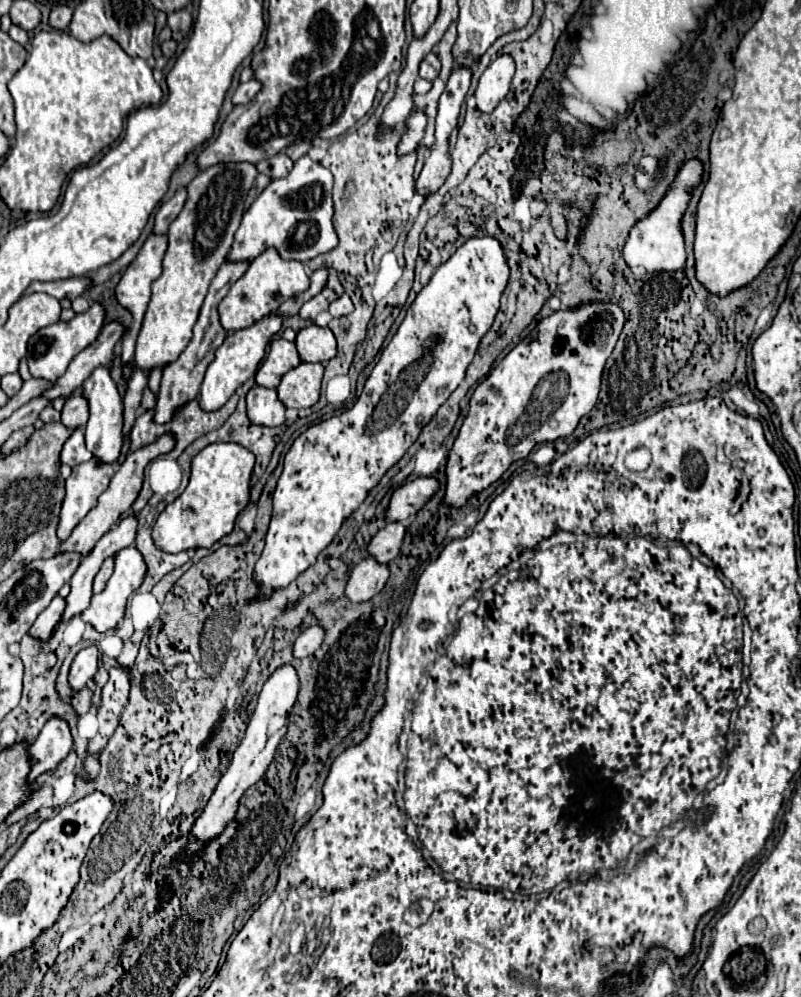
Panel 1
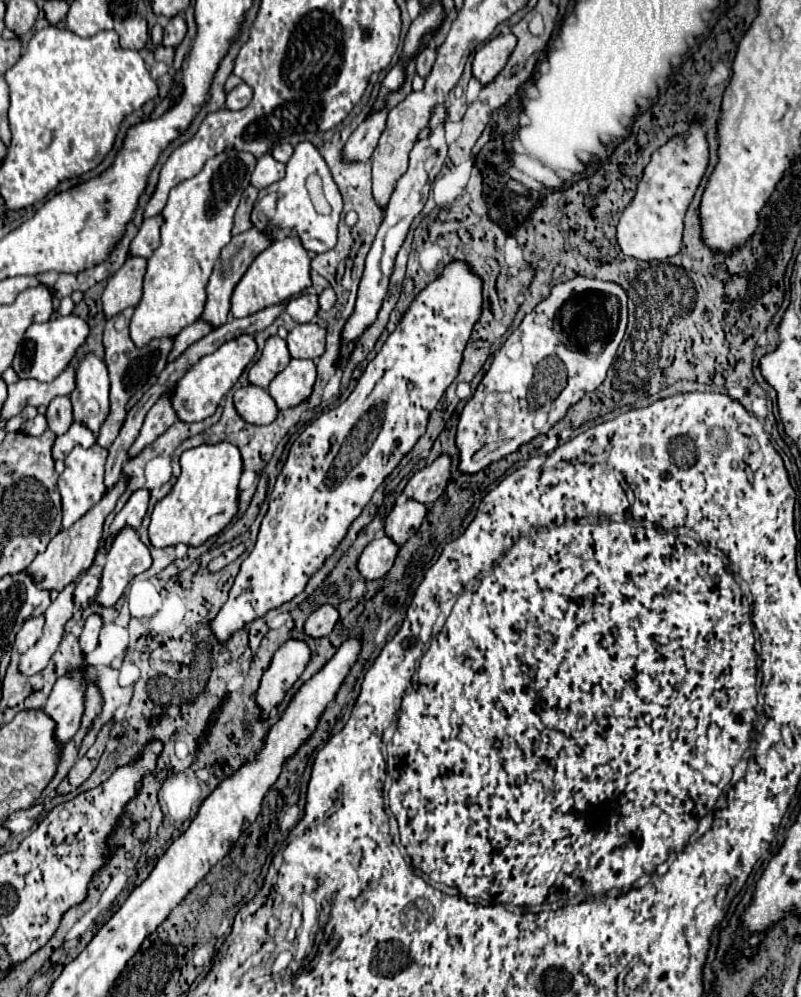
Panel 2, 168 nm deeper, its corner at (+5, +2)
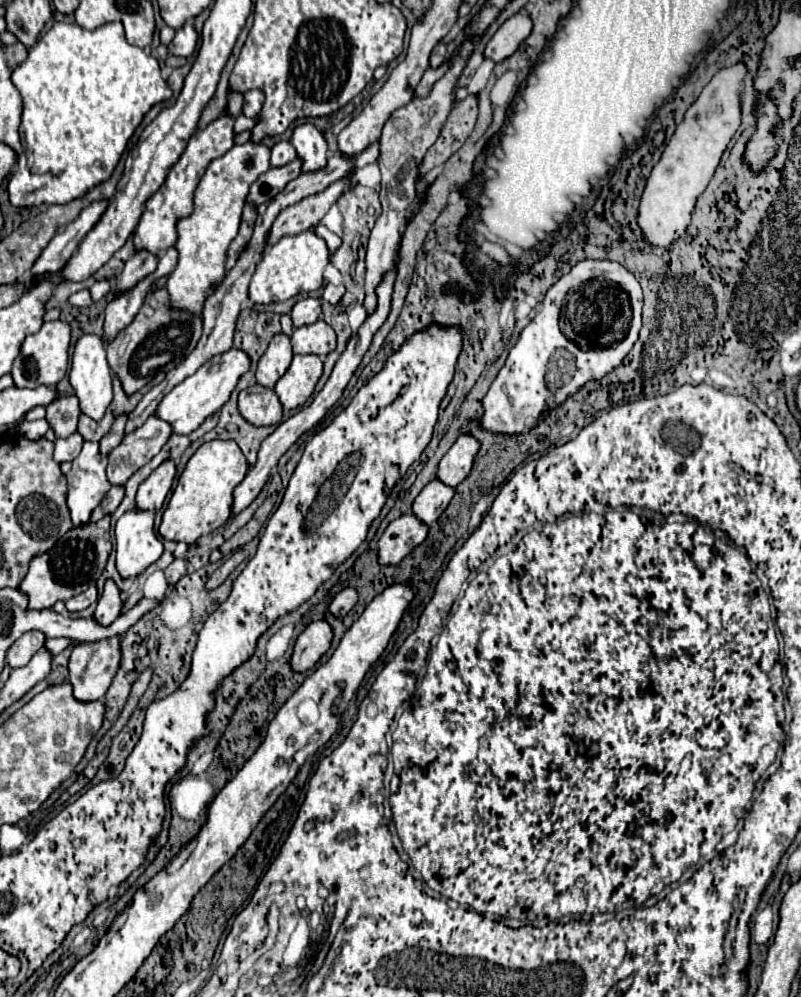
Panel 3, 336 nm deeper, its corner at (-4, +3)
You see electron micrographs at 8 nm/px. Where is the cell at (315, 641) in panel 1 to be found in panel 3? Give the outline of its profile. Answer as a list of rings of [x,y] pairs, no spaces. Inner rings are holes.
[[[342,589],[334,599],[332,599],[332,603],[330,603],[330,613],[334,615],[334,617],[338,617],[338,619],[342,619],[342,617],[346,617],[348,613],[350,613],[350,609],[356,605],[356,601],[358,601],[358,595],[356,595],[356,591],[354,589]]]

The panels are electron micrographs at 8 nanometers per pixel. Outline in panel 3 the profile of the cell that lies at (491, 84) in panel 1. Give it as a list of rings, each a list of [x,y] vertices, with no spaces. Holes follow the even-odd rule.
[[[522,13],[512,15],[496,31],[496,35],[488,41],[486,51],[484,51],[484,57],[486,59],[492,59],[494,63],[502,63],[504,59],[508,59],[518,49],[518,45],[530,35],[530,31],[532,31],[530,17],[526,17]]]

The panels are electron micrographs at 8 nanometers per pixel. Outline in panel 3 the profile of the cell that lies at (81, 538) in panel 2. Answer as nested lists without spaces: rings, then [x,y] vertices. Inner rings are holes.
[[[110,515],[102,517],[96,523],[86,523],[82,527],[70,529],[58,543],[44,555],[38,555],[30,563],[28,575],[22,579],[20,589],[28,595],[30,609],[46,609],[56,601],[66,601],[82,591],[86,591],[106,567],[110,555]]]

